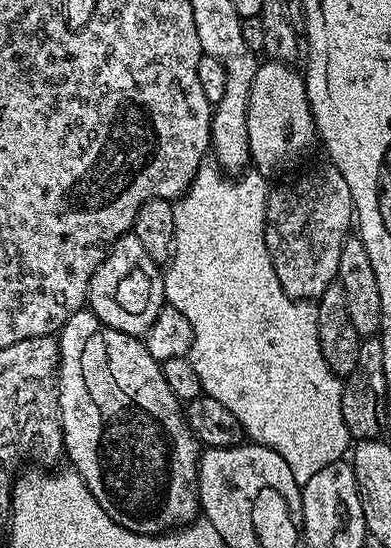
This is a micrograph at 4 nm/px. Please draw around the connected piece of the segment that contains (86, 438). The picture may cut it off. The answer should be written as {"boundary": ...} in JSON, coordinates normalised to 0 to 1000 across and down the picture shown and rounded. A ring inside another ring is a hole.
{"boundary":[[[210,562],[156,597],[146,644],[146,754],[156,757],[156,794],[166,805],[161,828],[187,841],[184,856],[217,878],[233,905],[330,967],[422,967],[450,962],[463,938],[501,940],[509,808],[473,765],[468,734],[419,692],[414,662],[376,642],[368,622],[263,591],[235,566]]]}

